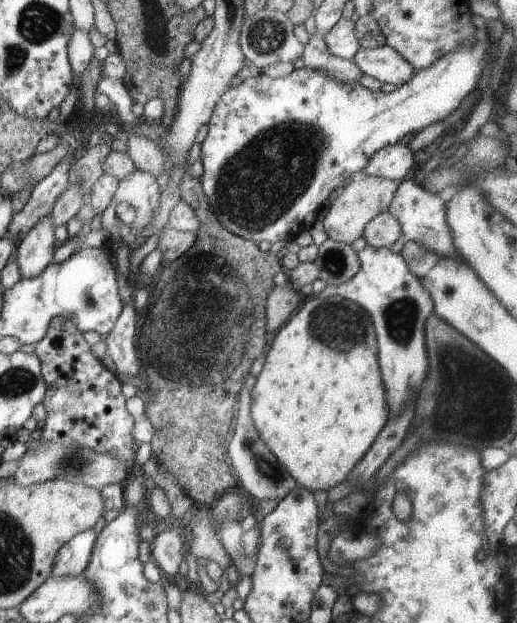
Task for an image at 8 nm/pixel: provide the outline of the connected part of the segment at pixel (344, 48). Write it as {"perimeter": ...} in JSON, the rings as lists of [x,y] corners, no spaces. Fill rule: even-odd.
{"perimeter":[[[339,17],[328,33],[324,33],[324,43],[330,55],[338,59],[351,60],[354,52],[359,48],[354,37],[354,21],[348,17]]]}

